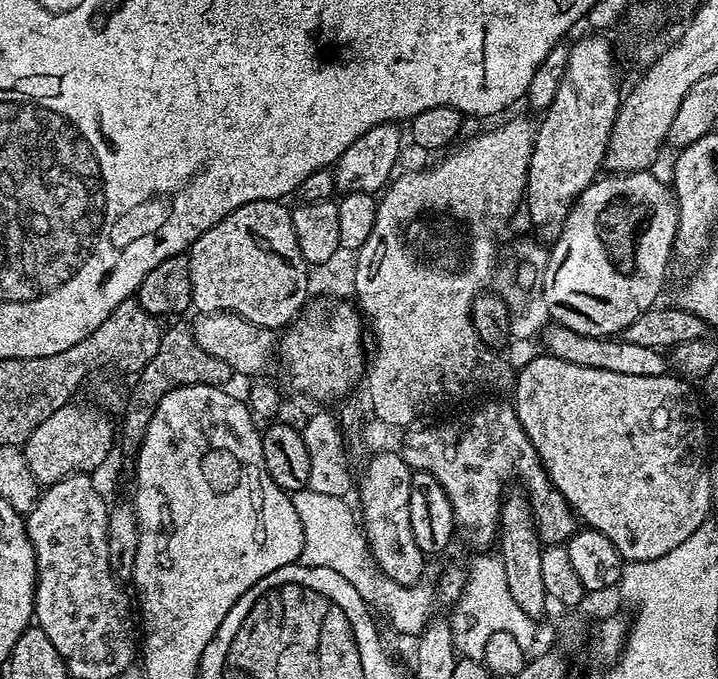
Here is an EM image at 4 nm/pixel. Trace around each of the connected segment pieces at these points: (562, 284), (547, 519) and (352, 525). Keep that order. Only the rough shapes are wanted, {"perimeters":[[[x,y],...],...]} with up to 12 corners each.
{"perimeters":[[[604,174],[551,241],[549,317],[615,337],[657,303],[680,211]],[[515,407],[416,426],[402,455],[446,490],[457,533],[488,550],[517,476],[545,545],[578,517]],[[291,495],[299,561],[341,574],[402,634],[431,623],[435,589],[394,582],[343,497]]]}

